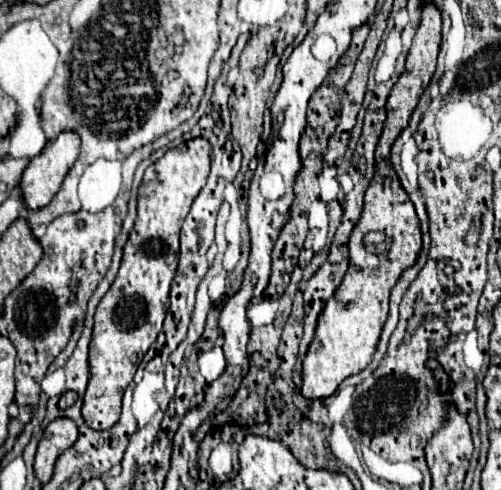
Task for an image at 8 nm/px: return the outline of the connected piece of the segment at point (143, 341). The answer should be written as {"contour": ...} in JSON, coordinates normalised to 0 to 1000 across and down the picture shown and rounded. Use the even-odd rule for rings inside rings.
{"contour":[[[385,282],[289,347],[277,380],[277,441],[250,498],[238,559],[190,637],[178,706],[182,771],[166,816],[166,853],[186,878],[214,878],[238,857],[250,792],[325,669],[337,592],[357,539],[357,473],[389,400],[413,376],[421,306],[417,286]]]}

